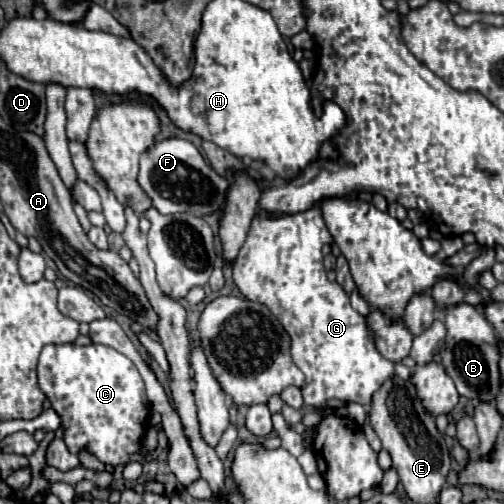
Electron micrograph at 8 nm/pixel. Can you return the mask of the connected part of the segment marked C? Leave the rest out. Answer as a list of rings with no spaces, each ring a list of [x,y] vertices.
[[[102,344],[46,346],[36,372],[38,386],[62,420],[64,442],[70,452],[78,454],[86,448],[86,452],[110,466],[124,466],[140,452],[150,402],[144,380],[128,356]]]

